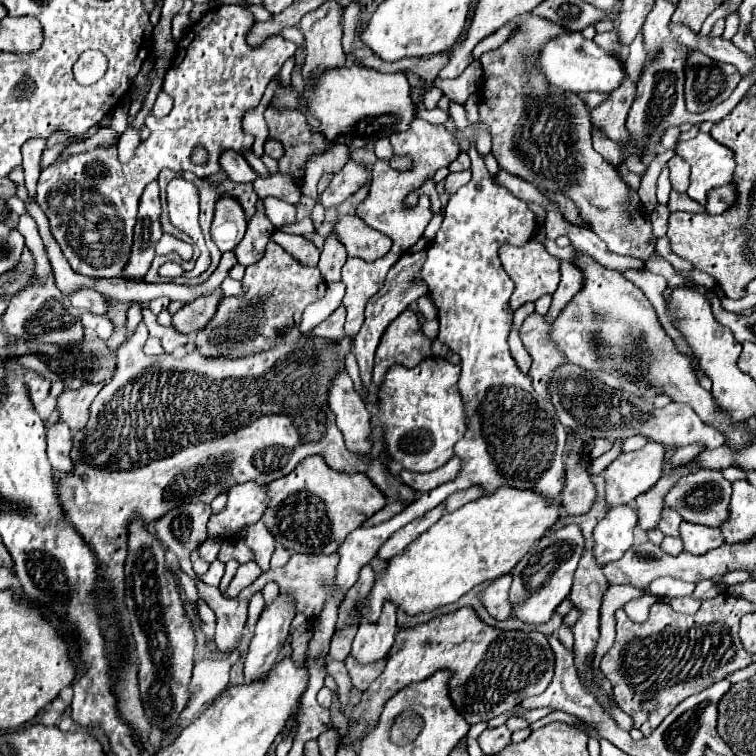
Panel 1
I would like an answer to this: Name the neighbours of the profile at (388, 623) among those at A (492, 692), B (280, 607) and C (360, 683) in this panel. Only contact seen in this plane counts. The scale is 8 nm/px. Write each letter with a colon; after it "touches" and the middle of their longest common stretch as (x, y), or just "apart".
A: touches (392, 644)
B: apart
C: touches (365, 664)

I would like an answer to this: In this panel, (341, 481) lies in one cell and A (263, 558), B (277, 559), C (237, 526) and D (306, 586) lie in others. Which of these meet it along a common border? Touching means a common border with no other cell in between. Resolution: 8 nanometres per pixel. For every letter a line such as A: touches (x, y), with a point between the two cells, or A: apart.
A: touches (269, 531)
B: touches (284, 547)
C: touches (269, 502)
D: touches (314, 553)

